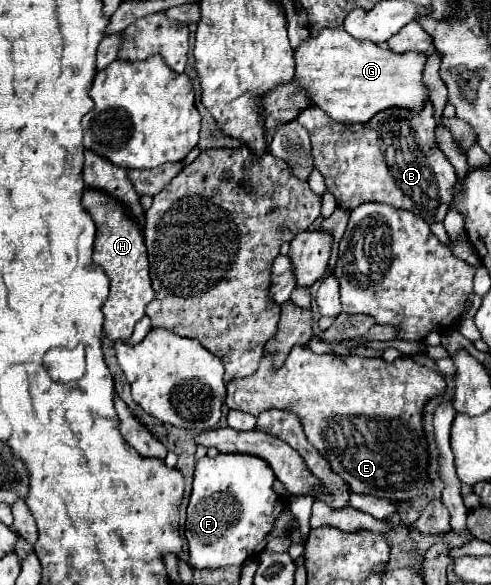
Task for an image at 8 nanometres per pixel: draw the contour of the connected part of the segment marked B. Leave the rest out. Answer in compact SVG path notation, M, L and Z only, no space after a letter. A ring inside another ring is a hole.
M425 101L419 111L391 107L391 109L379 111L367 123L341 125L341 123L331 123L331 119L327 119L327 115L323 115L323 111L319 111L317 107L307 107L297 115L297 123L309 131L311 155L313 155L315 167L323 173L325 185L335 195L341 209L351 211L359 203L377 201L377 203L387 203L395 209L407 209L417 217L425 219L427 223L435 223L435 221L443 221L445 213L449 211L457 175L453 165L447 161L447 157L435 143L437 125L435 125L433 111L435 109L431 101Z

